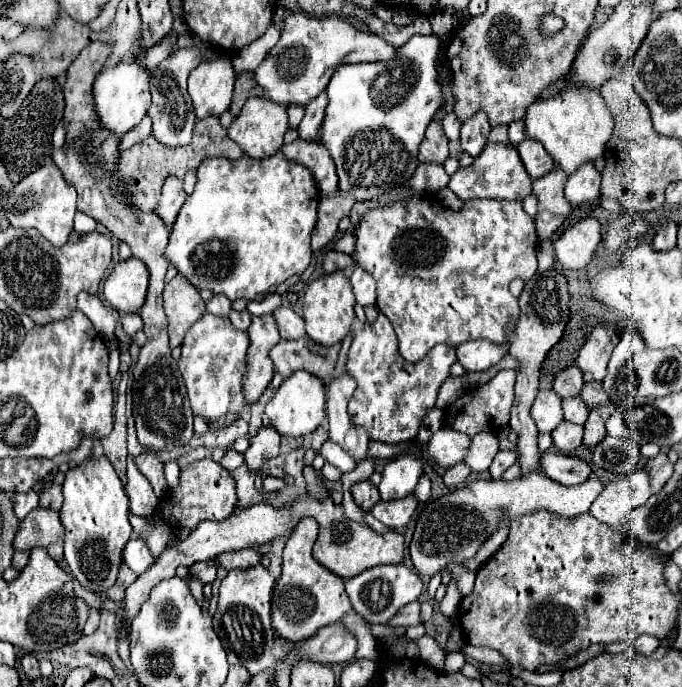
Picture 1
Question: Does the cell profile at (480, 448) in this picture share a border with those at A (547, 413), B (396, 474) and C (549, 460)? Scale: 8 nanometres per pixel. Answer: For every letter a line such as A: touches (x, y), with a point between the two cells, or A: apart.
A: apart
B: apart
C: apart

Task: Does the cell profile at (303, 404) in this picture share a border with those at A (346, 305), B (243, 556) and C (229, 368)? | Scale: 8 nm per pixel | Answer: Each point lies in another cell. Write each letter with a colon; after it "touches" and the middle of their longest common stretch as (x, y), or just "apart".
A: apart
B: apart
C: apart

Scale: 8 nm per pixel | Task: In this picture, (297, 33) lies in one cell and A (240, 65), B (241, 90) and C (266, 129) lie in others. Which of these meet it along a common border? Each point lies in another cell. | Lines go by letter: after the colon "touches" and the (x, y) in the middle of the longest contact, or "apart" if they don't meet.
A: touches (270, 50)
B: touches (258, 84)
C: touches (275, 101)

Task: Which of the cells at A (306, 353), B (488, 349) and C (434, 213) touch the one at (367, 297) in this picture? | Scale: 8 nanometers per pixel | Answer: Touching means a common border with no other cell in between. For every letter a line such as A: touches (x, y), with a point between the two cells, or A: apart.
A: apart
B: apart
C: touches (373, 278)

